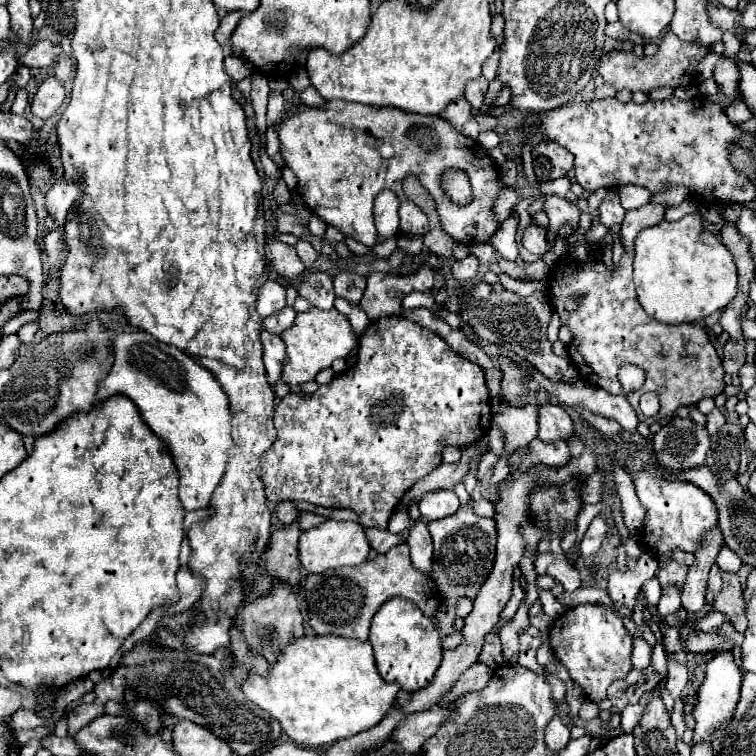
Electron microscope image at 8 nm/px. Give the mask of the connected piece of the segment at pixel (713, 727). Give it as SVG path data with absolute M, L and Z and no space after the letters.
M720 652L706 666L706 676L704 676L704 682L698 690L698 704L696 704L696 710L694 710L694 718L696 718L694 742L700 742L700 740L710 742L714 746L714 754L720 752L720 742L724 740L722 728L728 726L728 722L732 718L732 710L734 710L734 706L740 698L738 696L740 680L742 680L742 674L740 674L740 670L734 662L732 652Z

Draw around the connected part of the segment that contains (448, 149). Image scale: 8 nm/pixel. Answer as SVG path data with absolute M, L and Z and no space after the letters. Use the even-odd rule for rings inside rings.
M326 102L322 108L300 104L280 120L278 134L282 158L296 174L296 190L308 208L328 226L334 226L344 236L352 236L364 246L376 244L372 208L374 198L382 190L392 190L400 200L398 236L422 238L430 232L426 214L402 190L402 180L408 174L416 174L422 186L430 192L436 202L442 230L454 242L466 246L486 244L498 230L494 204L500 196L502 180L492 158L476 140L466 138L440 116L402 114L402 110L372 110L370 106L350 102ZM382 146L390 148L390 156L380 152ZM450 168L468 174L472 200L464 206L452 202L442 188L444 170Z

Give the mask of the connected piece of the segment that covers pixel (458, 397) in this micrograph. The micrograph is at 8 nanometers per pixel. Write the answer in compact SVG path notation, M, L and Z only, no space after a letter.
M404 316L380 318L376 322L370 322L370 326L360 336L358 360L352 368L338 374L330 384L318 386L318 390L314 394L290 392L278 402L278 406L274 410L274 426L278 430L278 436L274 440L274 444L266 450L266 454L262 458L262 468L260 468L260 478L266 484L266 490L264 490L266 500L270 500L270 502L298 500L298 502L308 502L312 506L322 506L322 508L350 508L360 516L362 526L386 528L388 518L392 516L392 512L400 504L404 492L440 464L440 460L442 460L440 442L450 444L450 446L458 446L458 448L470 446L472 442L476 442L488 434L490 424L492 424L492 406L490 406L490 396L488 396L488 388L484 382L484 372L478 364L472 364L470 360L452 352L450 346L438 334L414 324L412 320L408 320Z

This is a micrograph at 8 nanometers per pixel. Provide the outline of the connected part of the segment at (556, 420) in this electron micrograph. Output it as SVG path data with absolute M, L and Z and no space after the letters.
M542 404L540 406L538 426L540 426L538 438L542 442L556 442L556 440L568 442L570 436L574 434L572 418L558 404Z

